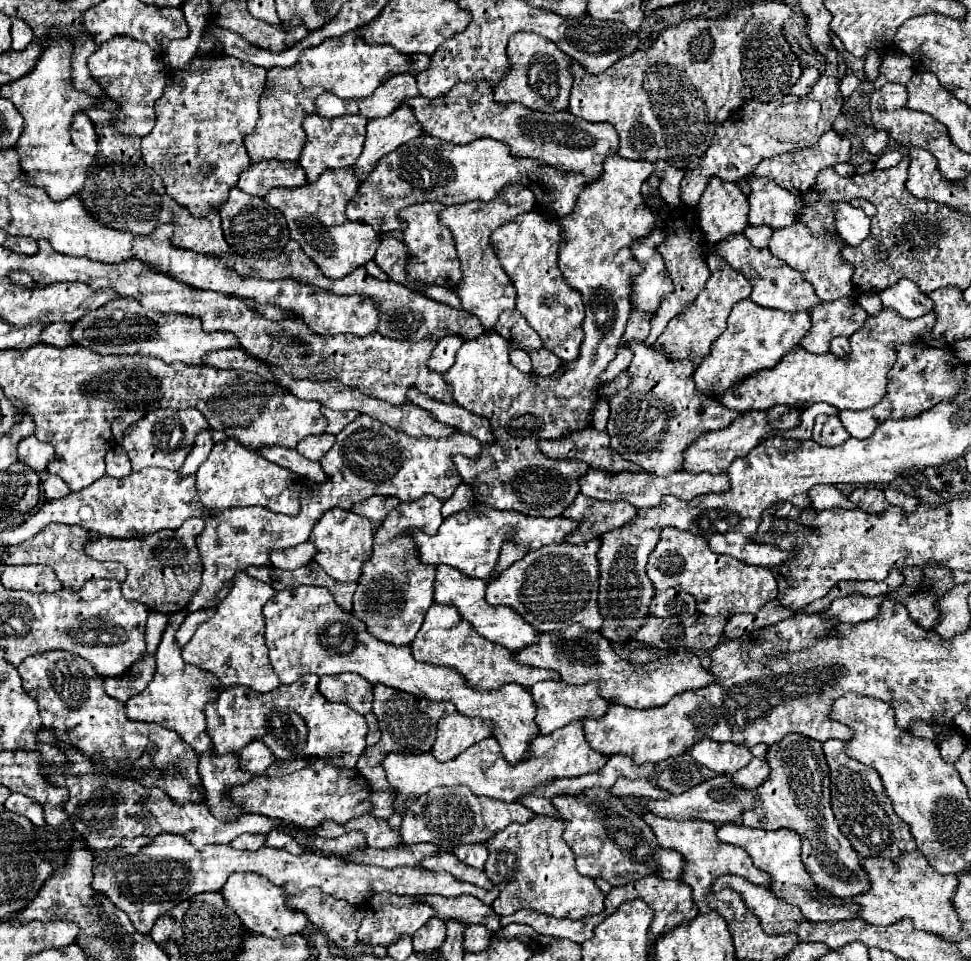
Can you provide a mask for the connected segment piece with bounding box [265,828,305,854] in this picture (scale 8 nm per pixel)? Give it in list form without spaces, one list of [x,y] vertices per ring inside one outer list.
[[[277,828],[277,830],[271,830],[271,832],[267,834],[265,846],[269,846],[269,848],[283,848],[283,850],[287,850],[287,852],[291,852],[291,854],[301,854],[301,852],[305,852],[305,848],[303,848],[291,834],[281,832],[279,828]]]

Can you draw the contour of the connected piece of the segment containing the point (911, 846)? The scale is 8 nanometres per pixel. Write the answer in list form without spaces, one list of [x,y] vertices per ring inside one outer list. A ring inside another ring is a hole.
[[[827,740],[823,744],[827,764],[831,770],[831,806],[835,820],[841,832],[849,838],[851,846],[859,852],[861,860],[865,858],[889,858],[897,860],[907,852],[915,852],[915,840],[909,832],[909,826],[895,814],[891,800],[887,798],[877,770],[855,762],[845,752],[843,740]]]

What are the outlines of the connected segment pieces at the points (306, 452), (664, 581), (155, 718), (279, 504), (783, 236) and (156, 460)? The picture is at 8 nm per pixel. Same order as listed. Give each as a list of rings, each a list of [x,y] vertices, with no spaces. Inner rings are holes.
[[[321,434],[321,436],[307,436],[305,440],[299,442],[297,452],[303,454],[309,460],[321,460],[323,454],[327,454],[327,450],[335,444],[335,436],[333,434]]]
[[[663,528],[661,538],[647,562],[647,576],[655,590],[683,590],[697,598],[697,610],[709,616],[735,616],[741,612],[755,614],[763,604],[777,598],[777,582],[773,572],[763,566],[751,566],[731,556],[711,552],[707,540],[691,532]]]
[[[187,612],[169,614],[169,626],[165,628],[161,644],[155,652],[157,670],[153,674],[153,680],[141,694],[137,694],[129,702],[125,702],[125,706],[127,706],[129,720],[155,722],[159,726],[173,728],[197,754],[201,754],[201,752],[211,750],[211,740],[207,736],[207,724],[205,724],[203,710],[205,710],[207,702],[215,702],[215,698],[219,698],[219,694],[223,692],[223,684],[219,682],[219,678],[215,678],[215,674],[183,662],[181,646],[175,642],[175,634],[177,634],[181,622],[185,620],[185,616],[187,616]]]
[[[227,438],[213,446],[209,458],[197,470],[197,490],[205,508],[227,510],[233,506],[263,506],[271,512],[295,516],[299,512],[301,478],[285,470],[257,452],[245,450],[235,438]]]
[[[799,220],[795,226],[787,226],[783,230],[779,228],[771,238],[769,250],[773,256],[777,256],[779,260],[787,262],[791,268],[801,272],[803,278],[809,284],[813,284],[813,288],[821,300],[831,302],[831,300],[839,300],[843,296],[851,296],[851,290],[853,290],[851,276],[853,276],[855,268],[851,268],[851,264],[841,256],[843,246],[845,246],[845,240],[839,234],[815,236],[809,230],[809,226]]]
[[[195,408],[189,410],[151,410],[147,412],[139,422],[135,422],[121,446],[127,452],[133,470],[141,470],[147,466],[157,466],[157,468],[167,468],[167,470],[179,470],[181,464],[185,462],[187,454],[191,452],[191,446],[195,444],[195,436],[203,430],[209,430],[207,418]]]

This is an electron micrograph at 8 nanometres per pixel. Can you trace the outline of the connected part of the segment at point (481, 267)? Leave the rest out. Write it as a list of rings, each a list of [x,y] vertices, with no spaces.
[[[511,184],[491,202],[469,202],[463,206],[447,206],[439,214],[441,222],[451,230],[455,238],[457,254],[461,260],[463,278],[455,286],[455,292],[461,298],[461,308],[465,312],[475,314],[485,330],[491,330],[495,326],[501,312],[515,308],[515,286],[511,286],[511,278],[507,278],[507,272],[499,264],[499,258],[489,238],[499,226],[507,224],[517,214],[531,212],[533,208],[535,208],[533,192],[521,184],[519,186]]]

